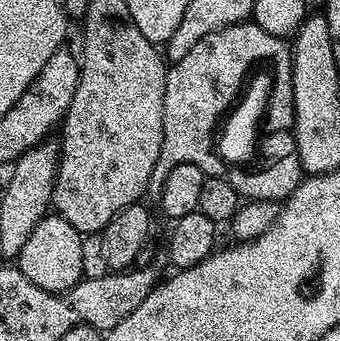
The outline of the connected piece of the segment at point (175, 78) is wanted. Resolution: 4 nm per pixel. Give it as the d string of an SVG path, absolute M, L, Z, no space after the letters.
M239 21L237 25L222 27L218 31L210 31L210 35L202 35L182 59L168 65L166 75L166 99L162 99L162 151L158 151L158 163L154 163L154 171L150 175L147 196L159 198L162 183L166 183L166 175L174 171L182 163L194 163L206 175L221 172L222 160L217 153L217 138L214 134L221 124L222 118L229 112L230 106L237 100L238 94L245 88L246 78L257 68L259 61L272 61L272 94L269 95L267 114L262 122L264 133L277 133L283 129L291 130L294 125L294 91L292 90L292 46L285 38L270 35L270 31L262 31L255 21Z

